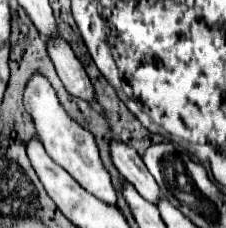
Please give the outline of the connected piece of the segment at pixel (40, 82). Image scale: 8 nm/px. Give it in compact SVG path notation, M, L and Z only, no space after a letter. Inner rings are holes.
M35 74L25 90L25 108L31 114L39 140L45 146L47 154L61 166L65 168L87 192L91 192L95 198L103 200L105 204L117 206L117 192L113 188L111 182L111 174L105 170L101 156L99 156L99 148L95 142L95 136L91 132L87 132L85 128L81 128L73 118L67 116L67 112L63 110L63 106L59 104L59 98L55 94L55 90L51 88L51 84L47 82L45 76Z

